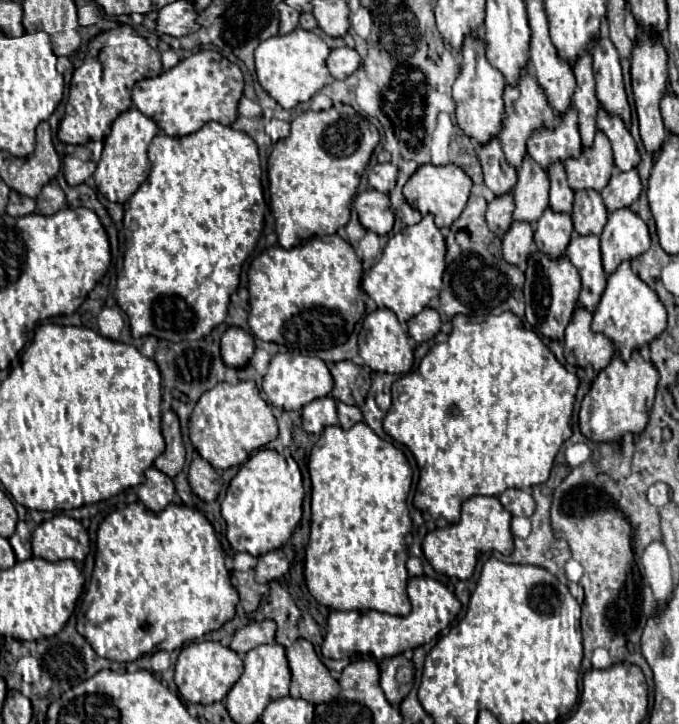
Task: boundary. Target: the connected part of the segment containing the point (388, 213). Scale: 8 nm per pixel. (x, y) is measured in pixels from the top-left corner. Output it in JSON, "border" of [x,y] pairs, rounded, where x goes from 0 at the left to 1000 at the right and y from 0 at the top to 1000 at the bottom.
{"border":[[[541,261],[538,267],[529,267],[520,278],[520,286],[529,297],[532,311],[541,319],[549,319],[555,325],[570,325],[579,316],[582,305],[582,289],[570,269],[561,269],[558,264]]]}

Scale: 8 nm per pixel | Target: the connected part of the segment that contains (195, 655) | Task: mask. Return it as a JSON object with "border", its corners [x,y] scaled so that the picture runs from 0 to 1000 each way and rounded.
{"border":[[[299,885],[299,888],[278,888],[267,896],[261,916],[258,916],[258,943],[264,957],[281,971],[320,971],[337,957],[343,943],[355,935],[358,913],[343,896],[328,894],[320,885]]]}

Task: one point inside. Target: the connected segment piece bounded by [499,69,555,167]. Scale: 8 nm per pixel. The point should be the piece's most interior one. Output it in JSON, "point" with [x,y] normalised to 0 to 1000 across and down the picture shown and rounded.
{"point":[775,148]}

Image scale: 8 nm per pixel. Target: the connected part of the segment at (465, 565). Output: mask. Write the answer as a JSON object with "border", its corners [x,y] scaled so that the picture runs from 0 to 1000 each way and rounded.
{"border":[[[697,684],[679,700],[676,722],[641,731],[623,744],[626,772],[638,780],[644,791],[688,800],[697,794],[700,769],[714,761],[735,761],[750,767],[756,761],[756,736],[753,736],[753,709],[735,695],[732,686]]]}

